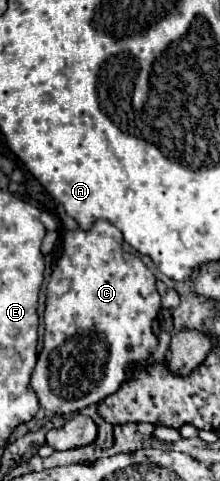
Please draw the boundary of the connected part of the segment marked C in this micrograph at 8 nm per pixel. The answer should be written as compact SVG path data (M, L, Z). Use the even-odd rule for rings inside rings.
M97 220L93 224L91 230L73 230L73 232L65 232L65 238L63 238L63 256L59 258L57 266L53 268L53 274L51 274L51 280L47 284L47 302L45 302L45 346L39 354L39 360L37 360L37 366L35 366L35 372L31 376L31 388L35 390L41 406L45 410L51 410L55 414L73 414L73 412L79 412L83 410L85 406L89 404L97 404L101 402L103 398L111 396L115 390L119 390L119 386L123 384L123 380L129 376L129 372L133 370L133 364L143 364L147 360L147 356L157 348L157 338L151 330L151 322L155 320L157 312L159 312L159 294L155 290L155 278L153 274L149 272L149 268L141 262L139 256L133 256L133 254L127 254L123 252L121 248L123 240L121 240L121 234L115 226L111 226L107 220Z

